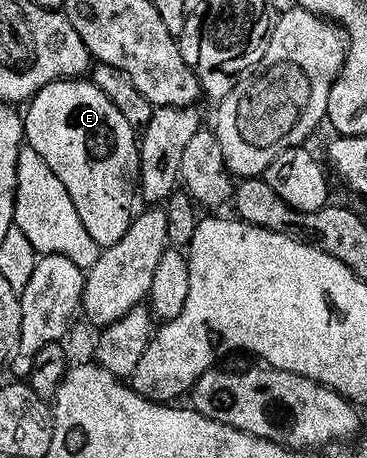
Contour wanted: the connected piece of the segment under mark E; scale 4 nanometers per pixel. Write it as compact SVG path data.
M61 79L58 83L48 84L29 100L26 109L25 142L36 149L36 153L40 153L44 161L48 161L48 169L52 169L56 177L60 177L60 182L64 184L64 189L68 189L68 197L72 197L72 205L76 205L76 213L80 213L80 221L84 221L84 229L88 229L92 241L96 241L103 249L119 243L136 218L134 199L136 203L140 139L132 125L96 84L82 79Z

